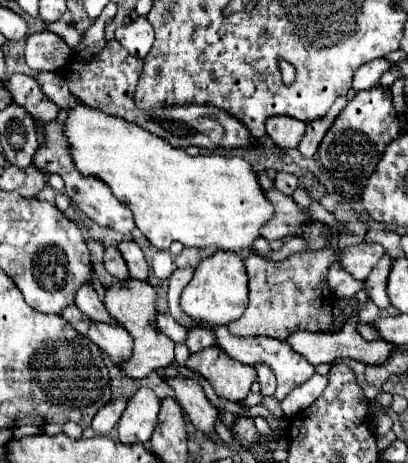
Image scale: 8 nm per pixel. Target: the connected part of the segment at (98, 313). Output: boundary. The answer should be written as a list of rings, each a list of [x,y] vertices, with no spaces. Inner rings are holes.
[[[91,282],[85,284],[81,290],[77,290],[77,296],[75,296],[75,306],[85,312],[91,320],[101,320],[101,322],[109,322],[109,324],[115,324],[115,320],[107,314],[105,306],[101,304],[97,292],[93,290]]]

